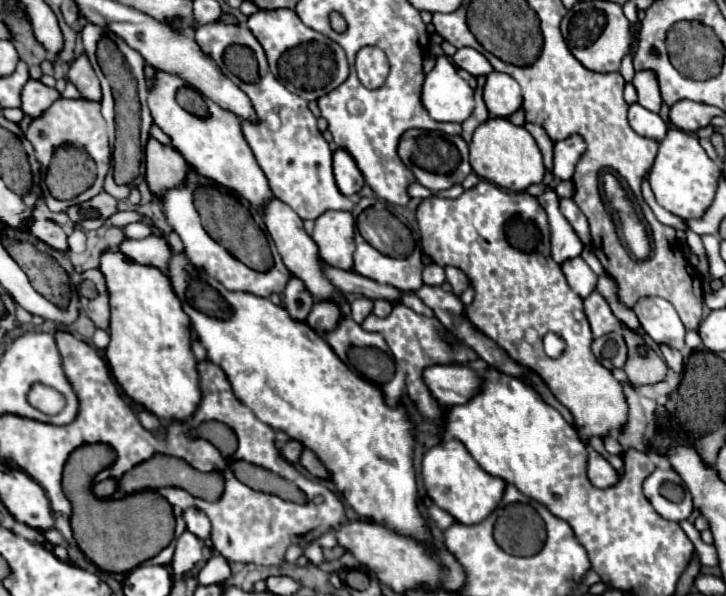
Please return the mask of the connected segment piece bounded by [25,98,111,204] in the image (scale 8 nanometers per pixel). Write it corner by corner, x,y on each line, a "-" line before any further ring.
59,98
55,100
41,118
33,120
29,130
25,132
25,136
31,140
33,148
35,148
35,154
37,154
37,160
41,162
43,168
49,166
55,150
59,150
61,146
67,146
67,144
75,144
75,146
81,146
95,162
97,166
97,180
95,184
85,190
83,194
79,194
77,198
73,200
67,200
67,204
79,204
79,202
85,202
93,196
97,196
101,190
103,190
103,178
111,166
111,148
109,148
109,142
107,142
107,132
105,132
105,120
99,112
99,102
91,102
91,100
67,100
67,98

